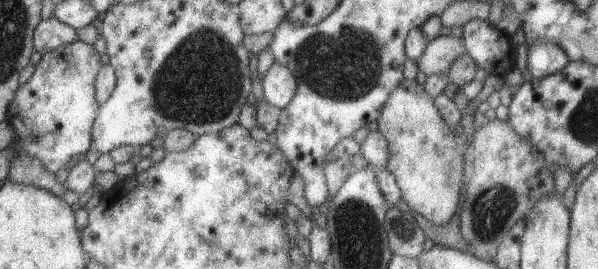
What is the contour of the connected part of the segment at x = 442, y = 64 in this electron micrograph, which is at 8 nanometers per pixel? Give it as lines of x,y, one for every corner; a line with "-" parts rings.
438,35
427,41
422,54
415,60
420,72
426,76
434,73
446,73
451,62
465,52
462,41
452,35

